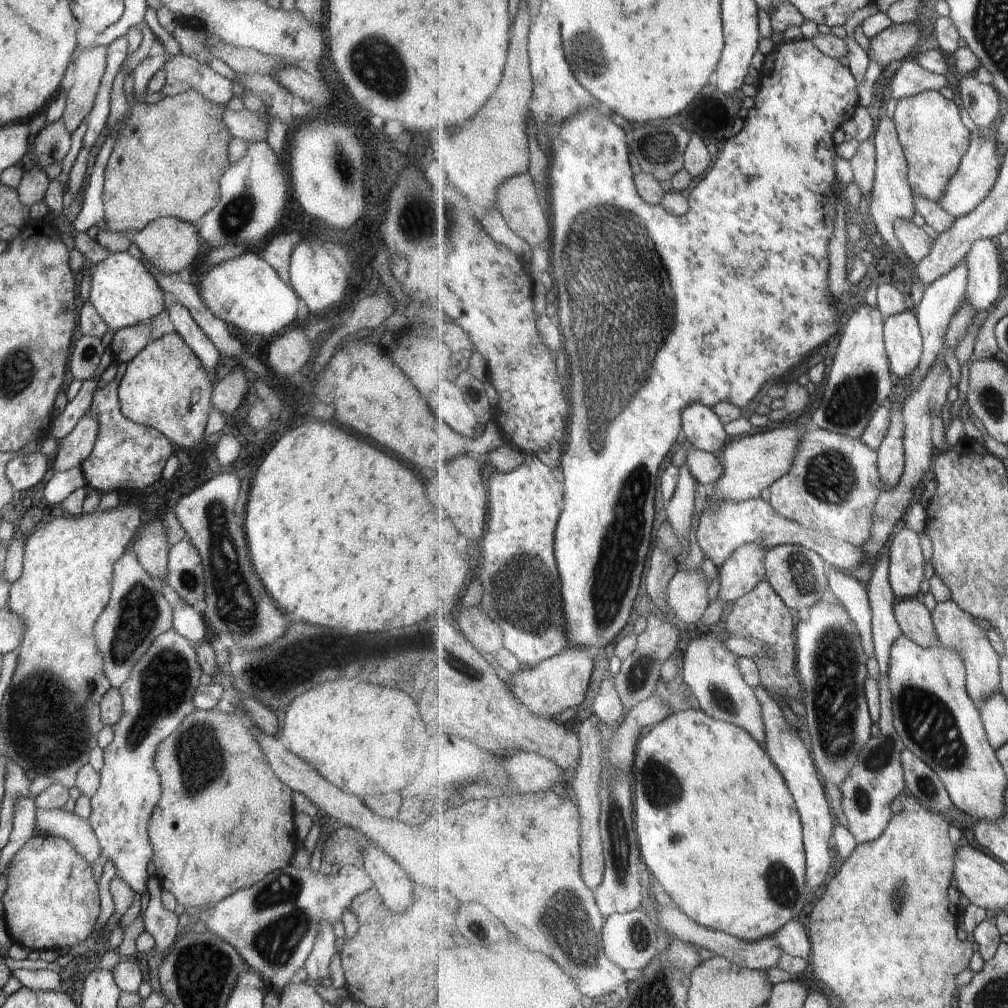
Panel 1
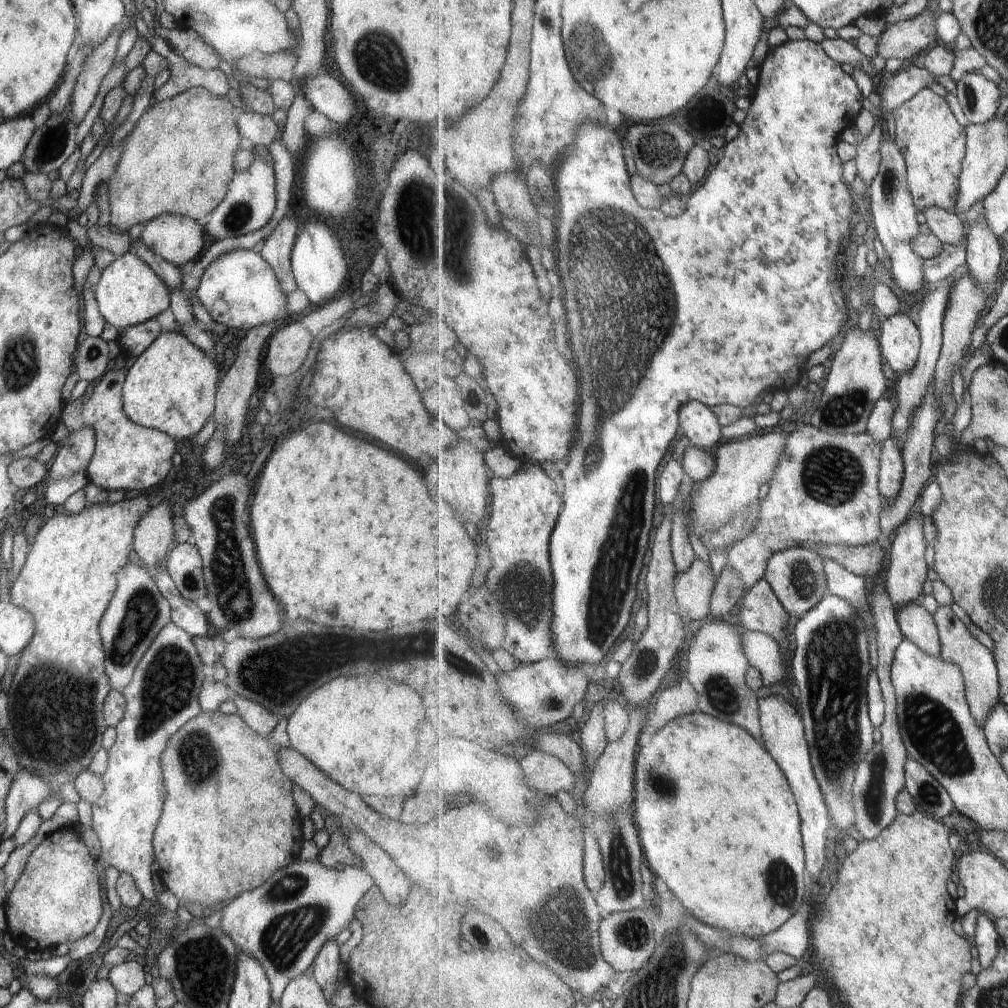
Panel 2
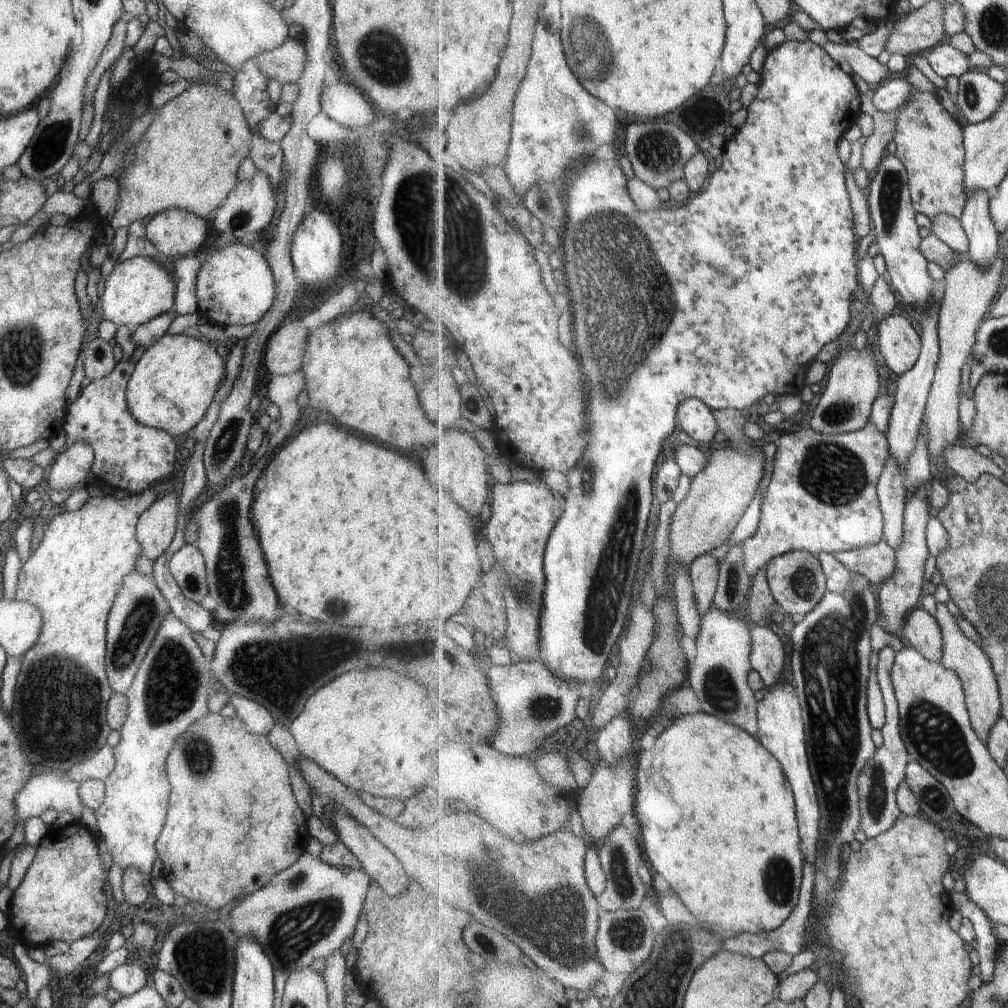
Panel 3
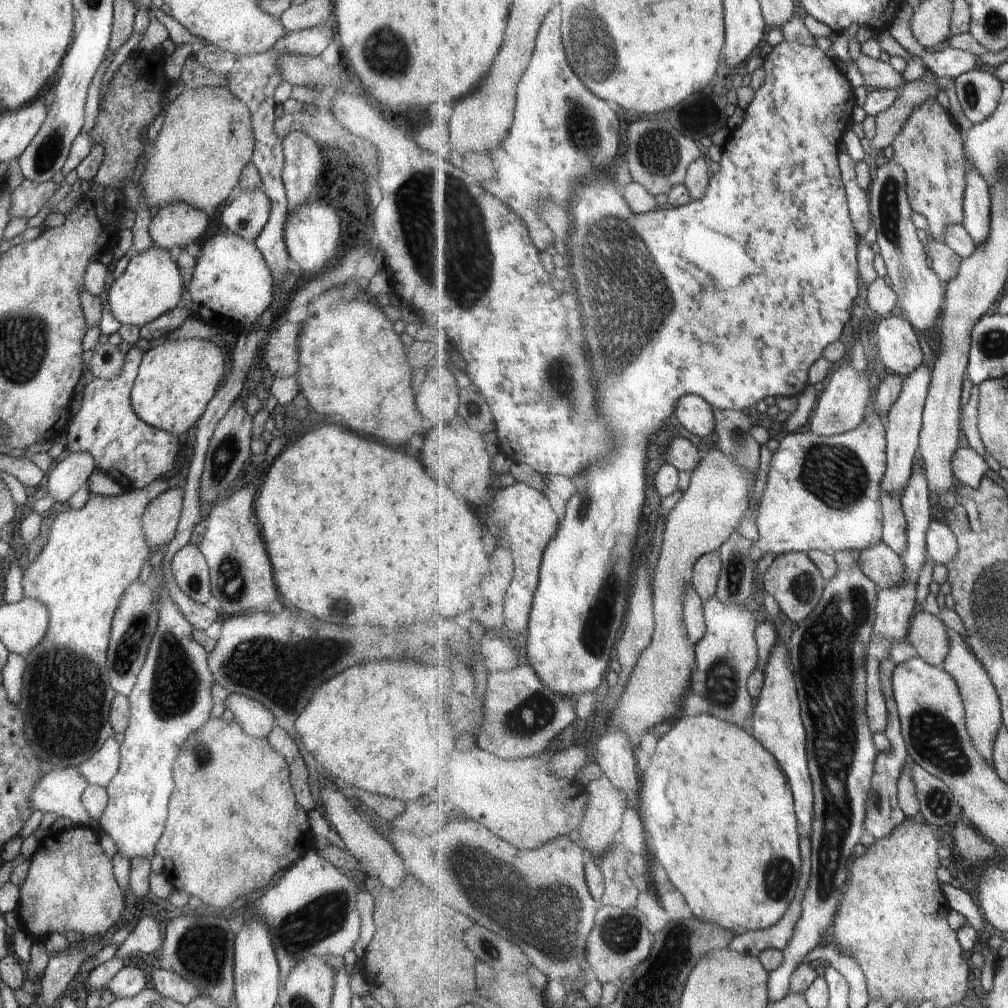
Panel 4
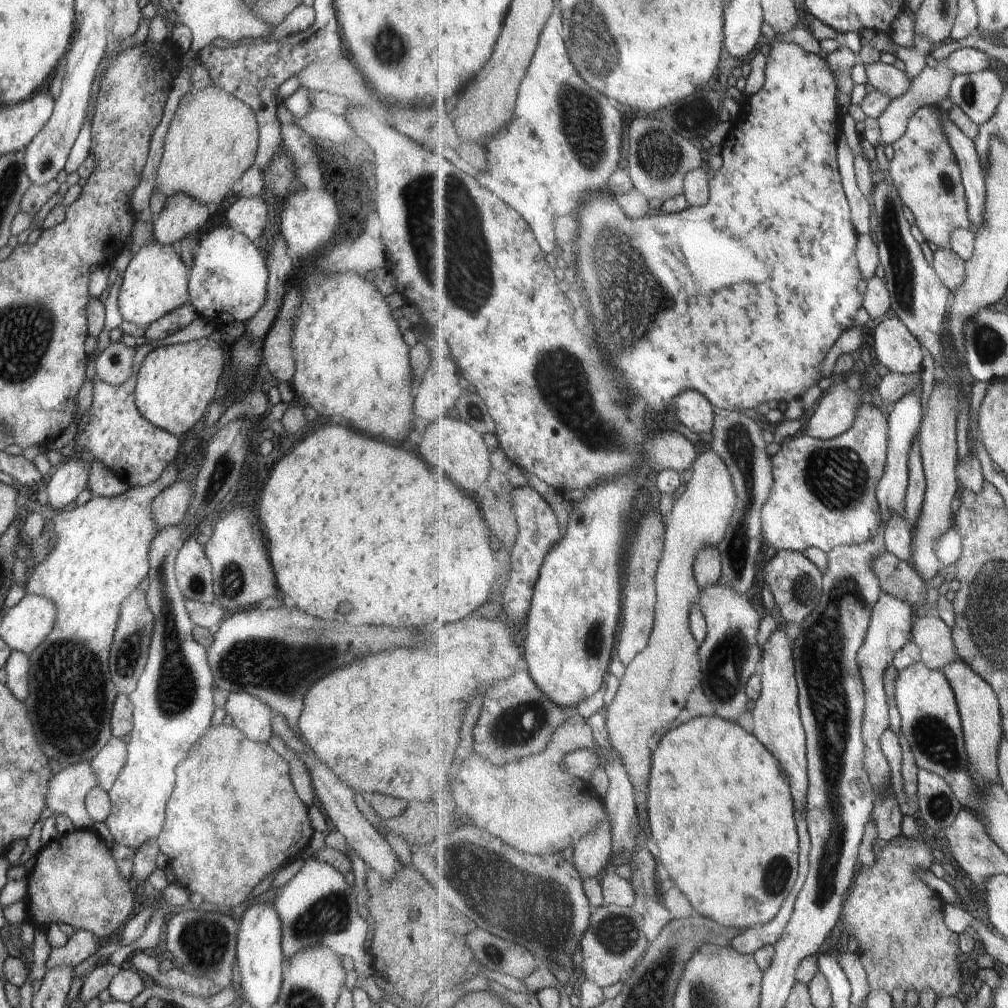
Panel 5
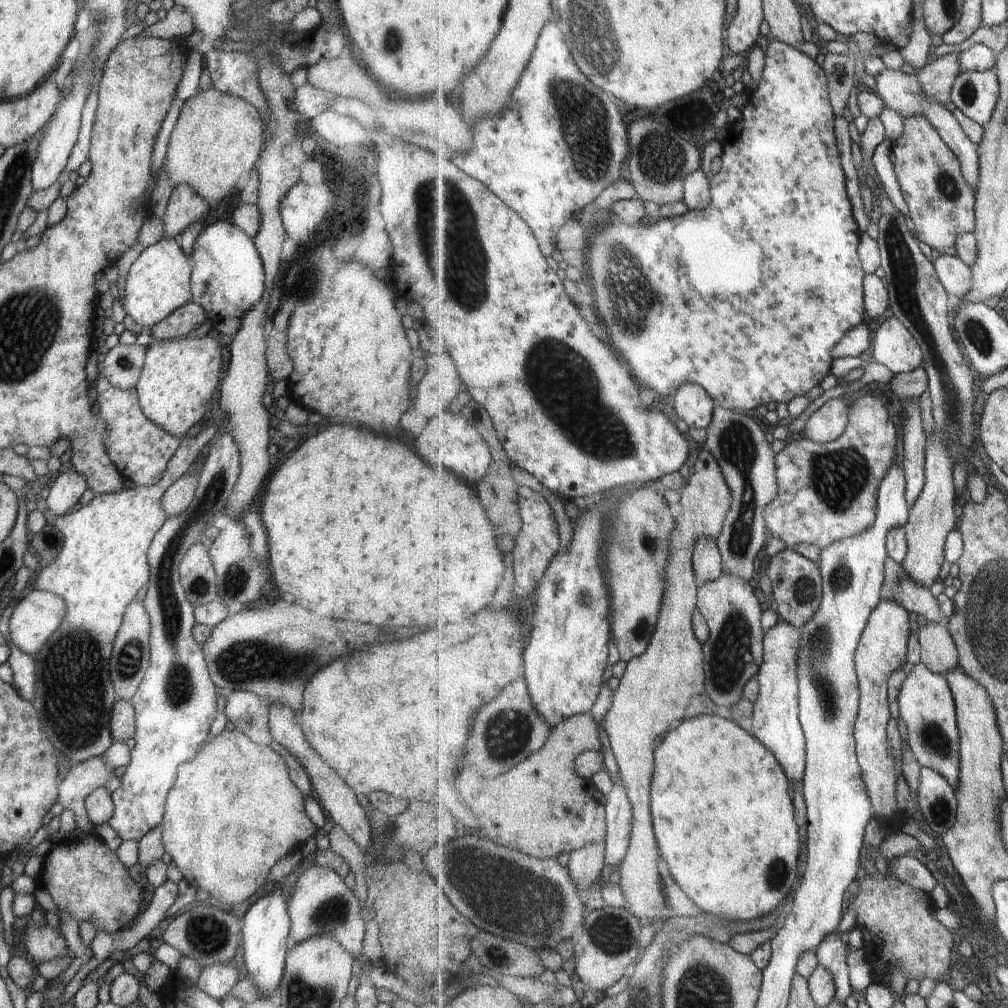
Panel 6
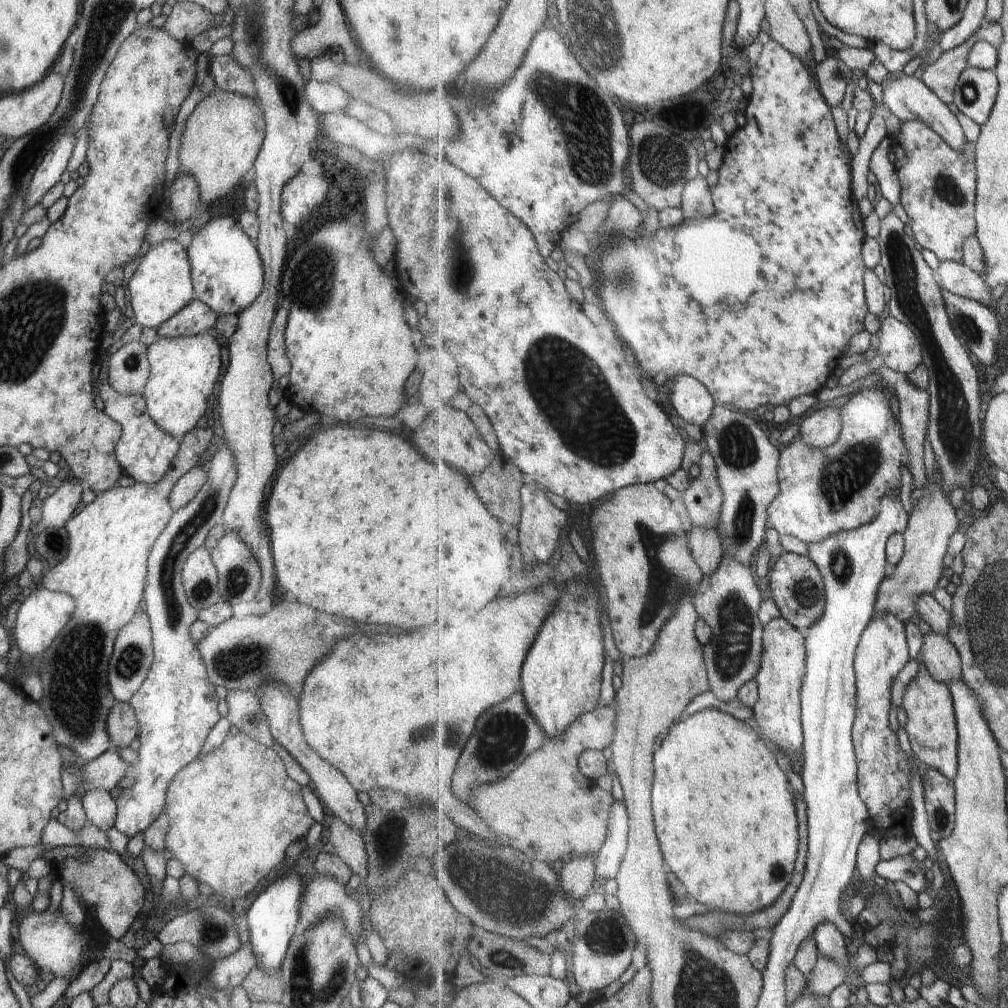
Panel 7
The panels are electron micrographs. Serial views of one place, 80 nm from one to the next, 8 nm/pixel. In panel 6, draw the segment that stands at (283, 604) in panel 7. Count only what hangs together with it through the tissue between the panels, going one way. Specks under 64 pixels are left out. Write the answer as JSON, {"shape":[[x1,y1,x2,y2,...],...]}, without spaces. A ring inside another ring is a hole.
{"shape":[[285,597,271,606,226,617,211,628,201,649,215,687,224,693,251,692,267,704,281,702,298,715,305,684,313,674,331,664,331,658,347,654,379,634,379,628,369,624,319,617]]}

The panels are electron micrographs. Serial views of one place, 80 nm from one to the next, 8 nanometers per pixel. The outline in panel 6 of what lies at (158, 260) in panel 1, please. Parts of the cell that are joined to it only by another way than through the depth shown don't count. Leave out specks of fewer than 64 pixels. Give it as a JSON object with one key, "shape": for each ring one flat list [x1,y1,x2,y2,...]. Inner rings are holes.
{"shape":[[175,186,167,201,164,215,160,218,163,239,177,239,189,224,202,220,207,211,208,205,191,190,191,186]]}

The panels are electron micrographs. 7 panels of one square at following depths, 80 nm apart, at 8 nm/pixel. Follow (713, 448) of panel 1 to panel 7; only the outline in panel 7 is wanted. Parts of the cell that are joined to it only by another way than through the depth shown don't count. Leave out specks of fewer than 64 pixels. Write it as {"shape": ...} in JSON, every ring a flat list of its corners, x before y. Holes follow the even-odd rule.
{"shape":[[680,376,670,382,669,389,674,413,684,421,703,428,712,418,716,403,699,380,693,376]]}

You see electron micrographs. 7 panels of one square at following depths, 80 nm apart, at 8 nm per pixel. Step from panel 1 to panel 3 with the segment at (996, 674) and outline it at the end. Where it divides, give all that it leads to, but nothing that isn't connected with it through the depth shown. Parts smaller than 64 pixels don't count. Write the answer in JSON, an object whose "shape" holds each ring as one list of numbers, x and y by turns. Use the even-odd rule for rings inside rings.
{"shape":[[936,602,936,612,933,618,940,624,941,632,944,635,944,654,942,664,955,670,964,683,966,702,970,718,972,719,973,730,980,735,980,738,987,743,989,732,997,725,997,720,1002,716,1002,701,1000,686,997,681,996,671,993,670,992,659,985,652,981,644,973,642,971,638,957,624,957,618,947,610,946,604]]}

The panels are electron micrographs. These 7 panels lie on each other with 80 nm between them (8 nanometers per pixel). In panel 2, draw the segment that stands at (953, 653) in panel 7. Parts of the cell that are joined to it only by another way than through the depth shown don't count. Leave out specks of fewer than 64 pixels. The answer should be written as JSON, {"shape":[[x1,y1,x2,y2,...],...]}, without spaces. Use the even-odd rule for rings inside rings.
{"shape":[[907,605,896,613,900,629,905,638,914,642,921,650,934,657,942,656,942,642,933,616,923,605]]}

